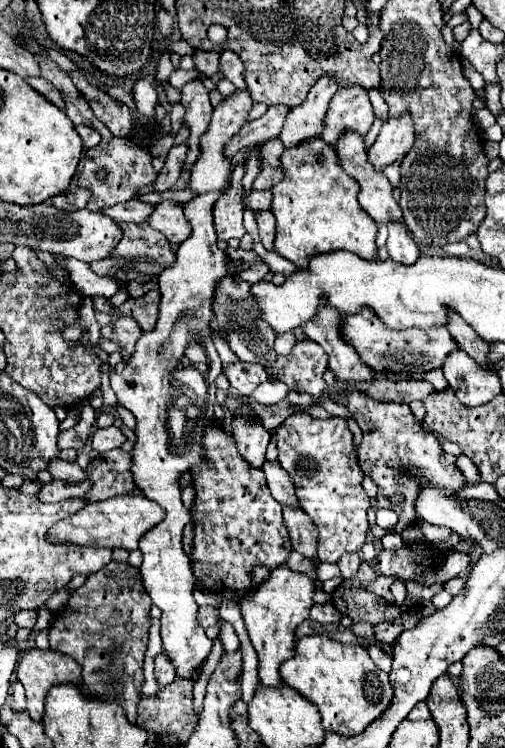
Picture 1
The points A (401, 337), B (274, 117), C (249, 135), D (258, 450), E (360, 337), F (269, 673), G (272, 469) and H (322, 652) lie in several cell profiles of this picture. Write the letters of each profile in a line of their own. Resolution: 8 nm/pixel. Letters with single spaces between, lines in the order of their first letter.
A E
B C
D
F
G
H

